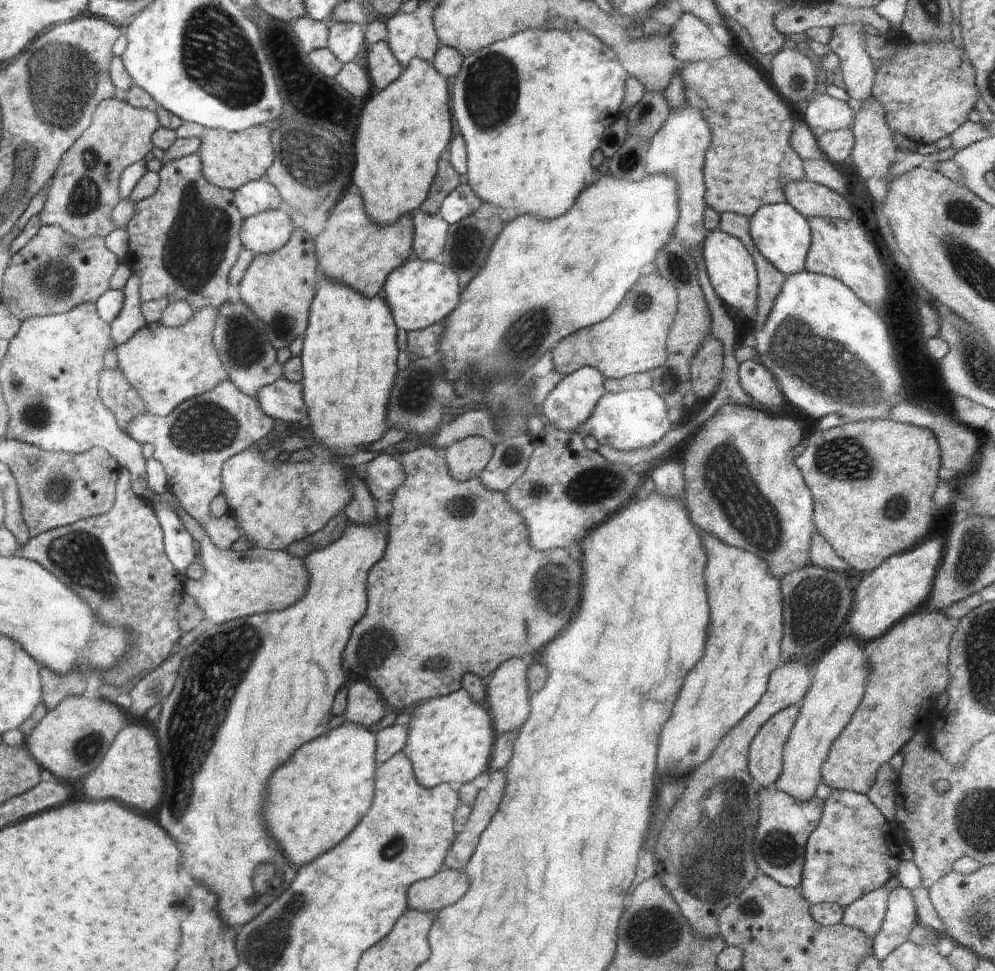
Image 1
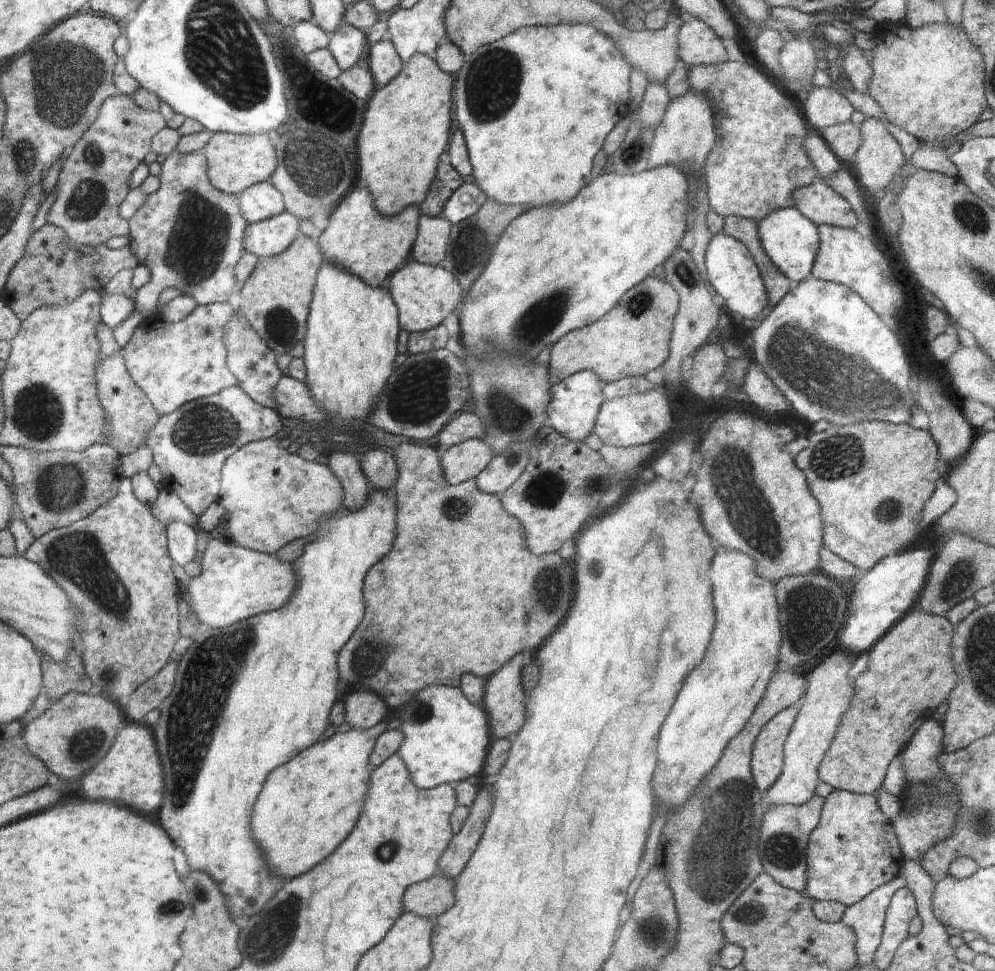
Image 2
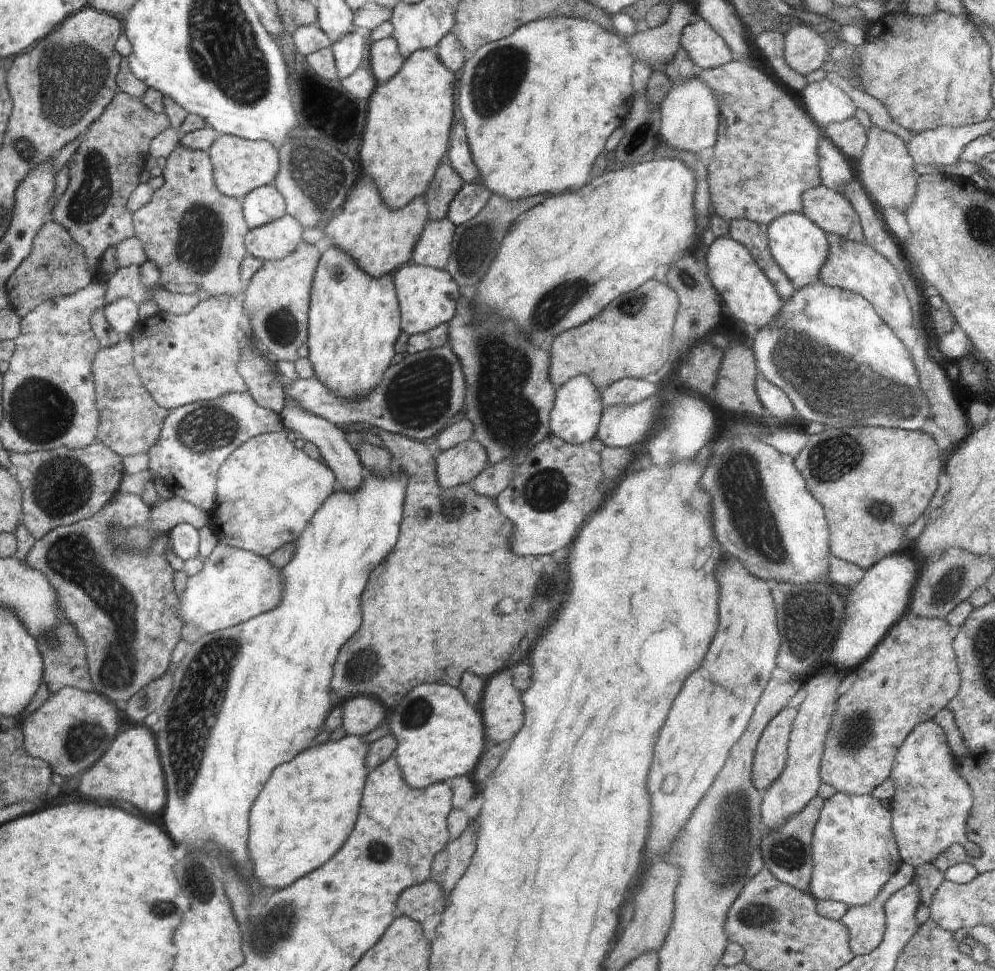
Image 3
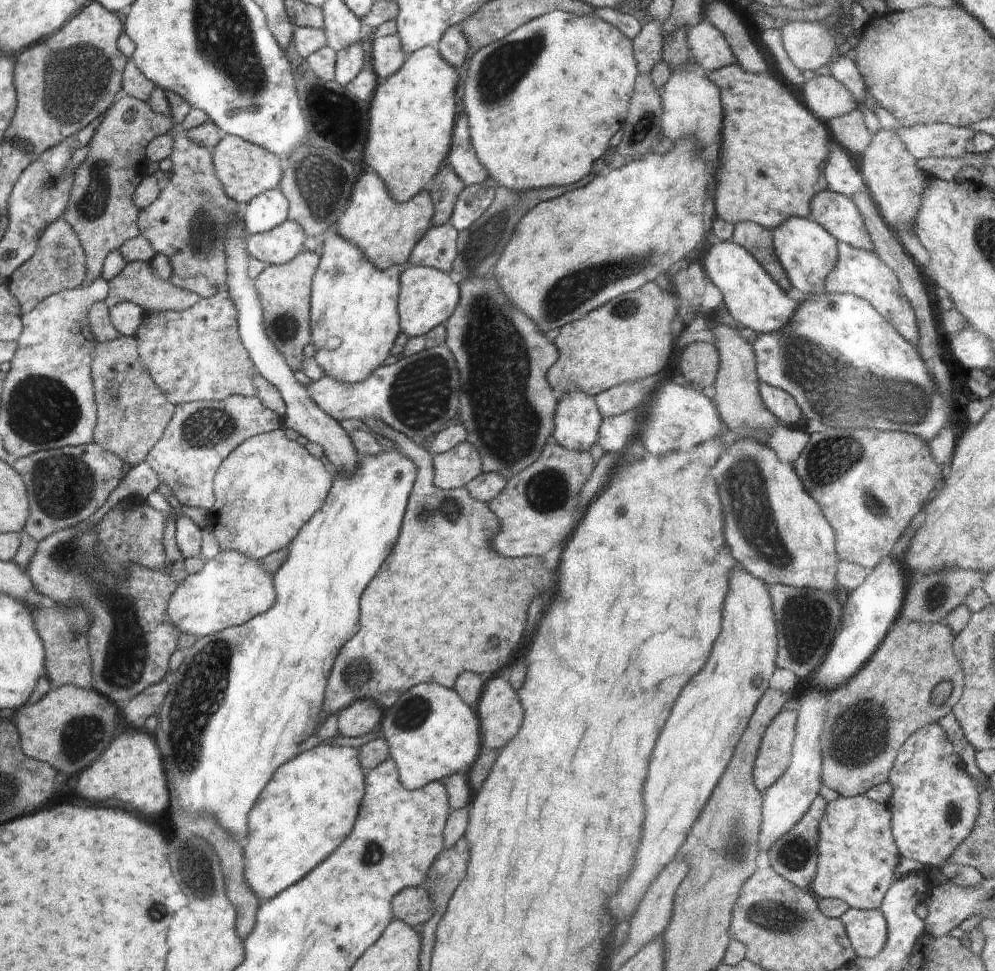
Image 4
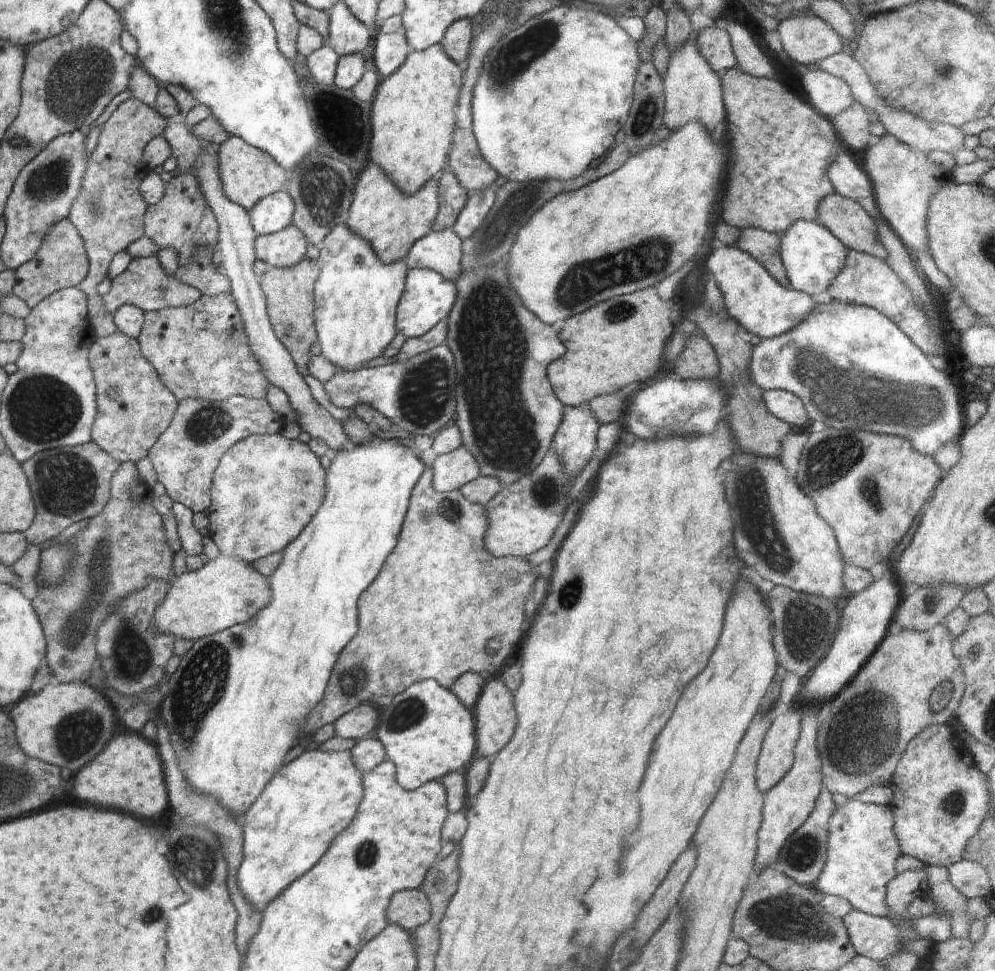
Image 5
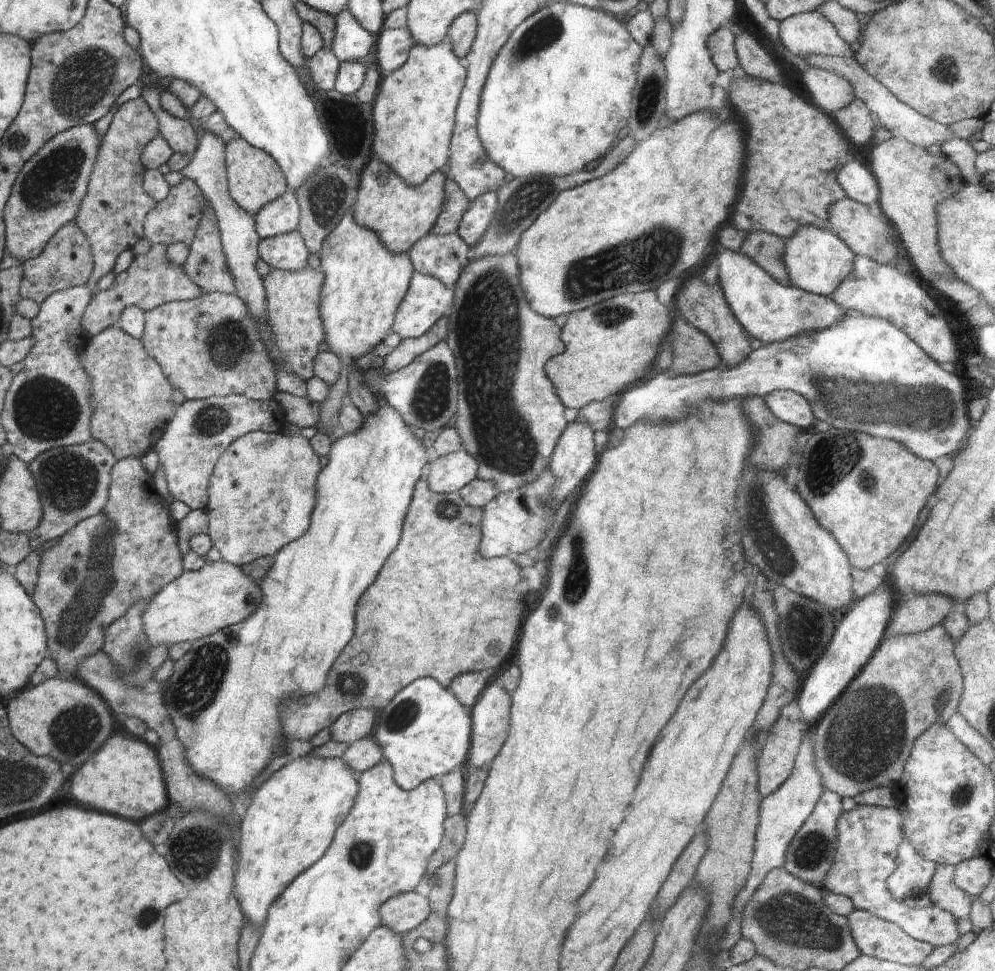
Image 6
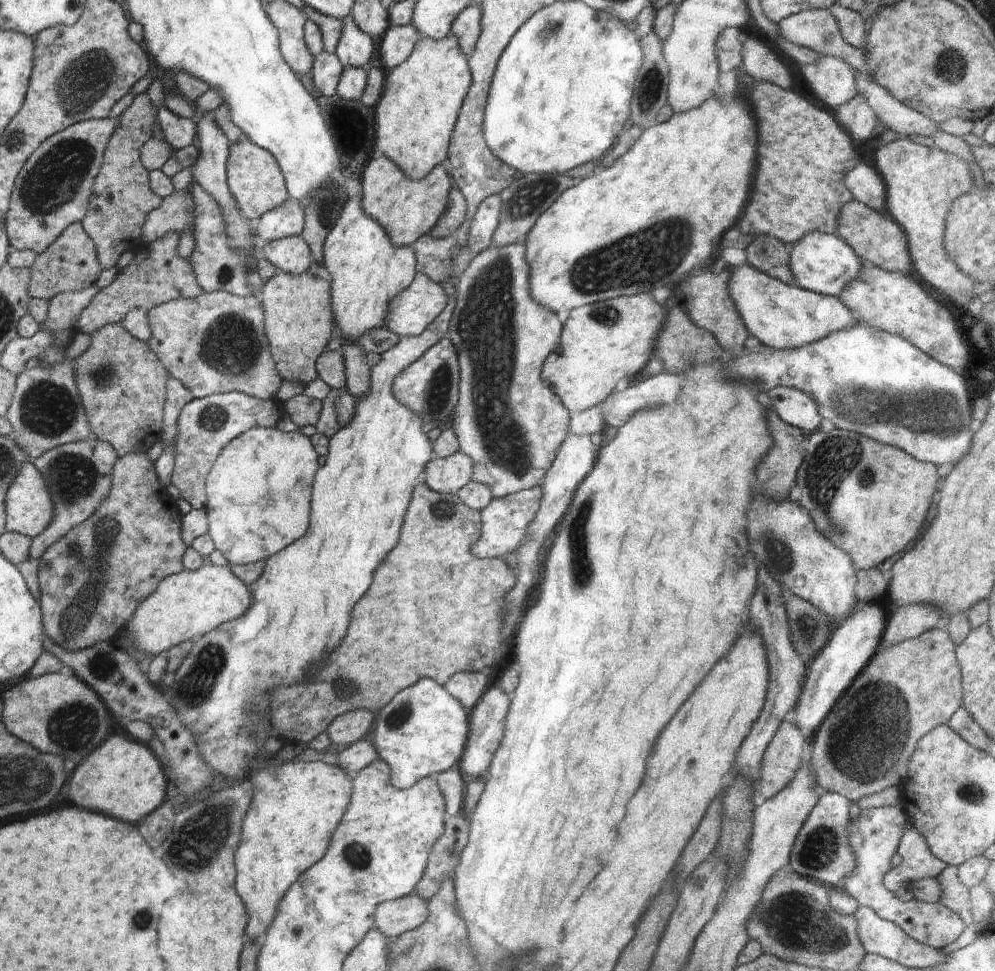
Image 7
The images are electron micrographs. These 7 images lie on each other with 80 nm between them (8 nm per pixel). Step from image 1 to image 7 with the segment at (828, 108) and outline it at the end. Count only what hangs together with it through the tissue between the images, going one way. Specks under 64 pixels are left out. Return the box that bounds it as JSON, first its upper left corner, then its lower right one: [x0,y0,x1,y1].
[802,55,858,110]

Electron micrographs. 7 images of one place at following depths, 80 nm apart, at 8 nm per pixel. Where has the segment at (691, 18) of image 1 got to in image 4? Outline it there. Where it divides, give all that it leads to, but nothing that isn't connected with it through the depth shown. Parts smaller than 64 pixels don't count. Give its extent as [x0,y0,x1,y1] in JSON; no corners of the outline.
[685,18,737,74]

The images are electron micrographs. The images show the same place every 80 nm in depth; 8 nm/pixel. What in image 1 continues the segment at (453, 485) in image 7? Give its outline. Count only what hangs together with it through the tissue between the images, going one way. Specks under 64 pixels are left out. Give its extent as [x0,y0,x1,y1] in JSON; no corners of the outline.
[443,436,494,481]

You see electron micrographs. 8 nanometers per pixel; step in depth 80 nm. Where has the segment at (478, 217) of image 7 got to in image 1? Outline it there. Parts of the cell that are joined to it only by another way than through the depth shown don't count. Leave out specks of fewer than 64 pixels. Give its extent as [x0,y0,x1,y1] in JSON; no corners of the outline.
[438,183,482,225]

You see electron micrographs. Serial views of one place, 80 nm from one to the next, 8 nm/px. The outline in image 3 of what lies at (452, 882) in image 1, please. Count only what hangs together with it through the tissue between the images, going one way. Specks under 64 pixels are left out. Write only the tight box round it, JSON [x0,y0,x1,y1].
[396,879,448,923]

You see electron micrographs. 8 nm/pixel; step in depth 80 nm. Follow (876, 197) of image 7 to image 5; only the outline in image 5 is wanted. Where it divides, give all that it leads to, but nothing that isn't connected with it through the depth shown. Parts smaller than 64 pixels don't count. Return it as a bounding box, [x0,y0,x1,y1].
[827,145,874,202]

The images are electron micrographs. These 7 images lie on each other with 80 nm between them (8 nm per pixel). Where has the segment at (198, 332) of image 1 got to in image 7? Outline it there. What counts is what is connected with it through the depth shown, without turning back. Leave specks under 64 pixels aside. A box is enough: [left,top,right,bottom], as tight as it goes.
[147,291,282,400]

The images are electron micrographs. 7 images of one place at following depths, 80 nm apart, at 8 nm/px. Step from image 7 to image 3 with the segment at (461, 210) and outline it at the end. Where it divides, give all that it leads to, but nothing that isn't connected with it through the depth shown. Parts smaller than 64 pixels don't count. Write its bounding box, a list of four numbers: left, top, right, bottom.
[424,162,464,221]

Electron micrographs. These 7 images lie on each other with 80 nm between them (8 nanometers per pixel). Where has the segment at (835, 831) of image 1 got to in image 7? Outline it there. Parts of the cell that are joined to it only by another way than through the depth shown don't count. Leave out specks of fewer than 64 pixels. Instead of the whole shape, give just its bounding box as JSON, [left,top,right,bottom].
[838,803,962,950]

